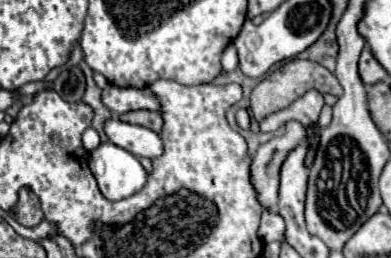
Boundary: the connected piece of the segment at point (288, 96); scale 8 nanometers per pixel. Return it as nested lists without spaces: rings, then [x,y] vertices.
[[[292,59],[288,61],[282,69],[270,73],[264,81],[260,81],[252,95],[250,95],[250,109],[252,109],[252,117],[260,123],[264,117],[280,111],[280,109],[286,109],[288,105],[292,105],[298,97],[302,97],[308,89],[318,89],[322,93],[332,93],[336,97],[342,95],[342,87],[338,83],[338,79],[334,77],[334,73],[330,73],[326,67],[318,65],[318,63],[312,63],[312,61],[306,61],[306,59]]]

